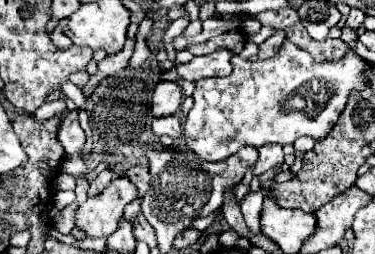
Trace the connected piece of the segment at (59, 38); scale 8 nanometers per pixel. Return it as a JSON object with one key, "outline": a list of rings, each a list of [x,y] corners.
{"outline":[[[68,18],[62,19],[60,22],[58,22],[56,30],[52,32],[52,40],[54,40],[54,44],[56,44],[56,46],[58,46],[58,49],[60,50],[66,50],[73,44],[70,38],[65,36],[65,34],[63,33],[63,28],[65,27],[65,25],[67,25],[67,23]]]}

